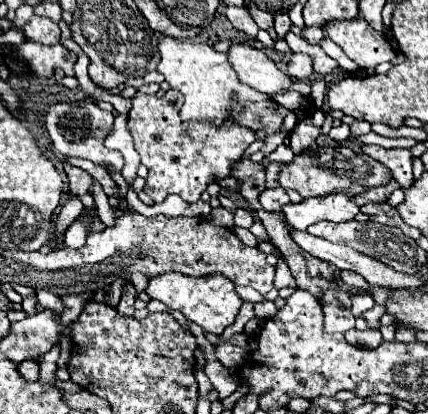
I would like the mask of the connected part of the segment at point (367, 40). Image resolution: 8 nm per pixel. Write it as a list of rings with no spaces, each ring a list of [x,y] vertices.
[[[364,18],[338,20],[326,24],[326,34],[360,68],[374,68],[380,62],[392,62],[396,52],[382,32],[376,32]]]

